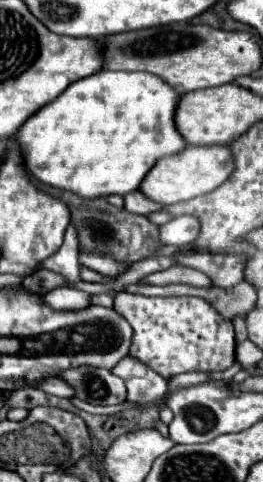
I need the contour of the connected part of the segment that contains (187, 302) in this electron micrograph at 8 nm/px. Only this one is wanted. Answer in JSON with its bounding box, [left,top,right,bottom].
[114,293,234,379]

